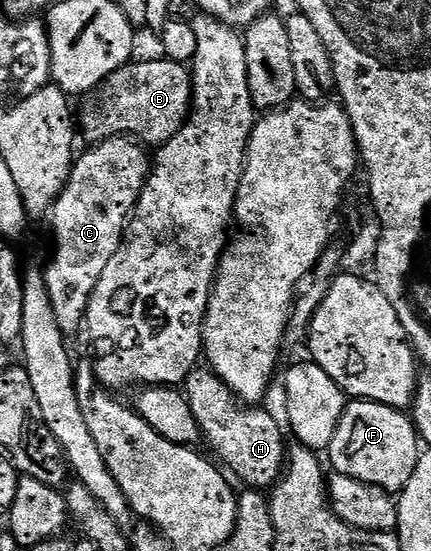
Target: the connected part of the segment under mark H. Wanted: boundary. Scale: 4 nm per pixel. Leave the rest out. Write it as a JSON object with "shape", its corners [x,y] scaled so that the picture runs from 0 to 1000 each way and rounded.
{"shape":[[[462,664],[432,681],[427,717],[436,737],[445,737],[445,751],[455,751],[476,804],[487,804],[506,819],[503,833],[582,887],[633,887],[668,840],[666,786],[659,777],[654,786],[643,759],[615,748],[608,737],[564,733],[543,710],[478,664]]]}

